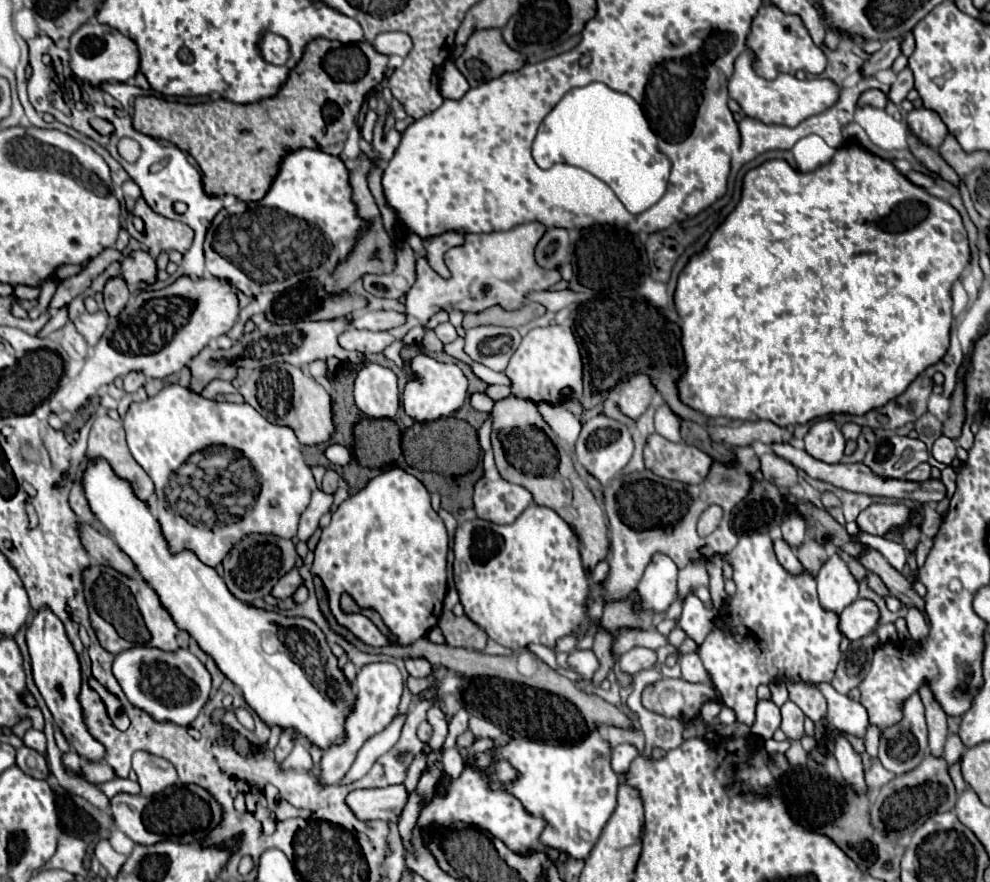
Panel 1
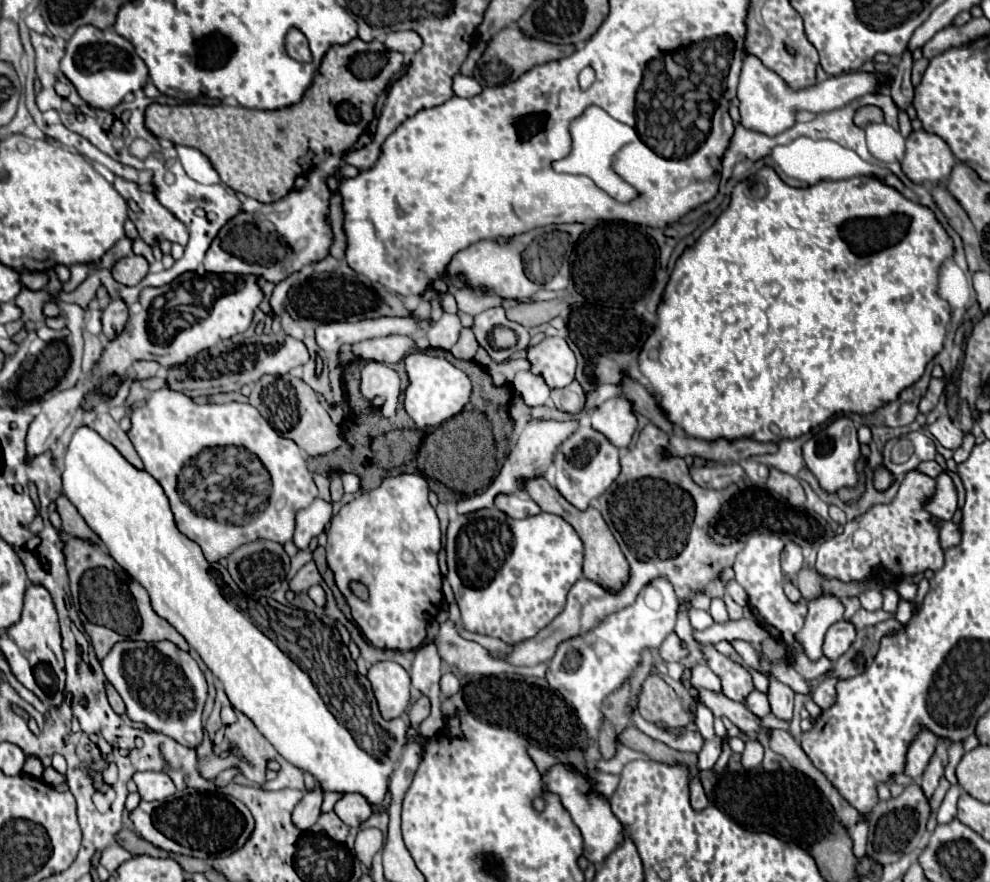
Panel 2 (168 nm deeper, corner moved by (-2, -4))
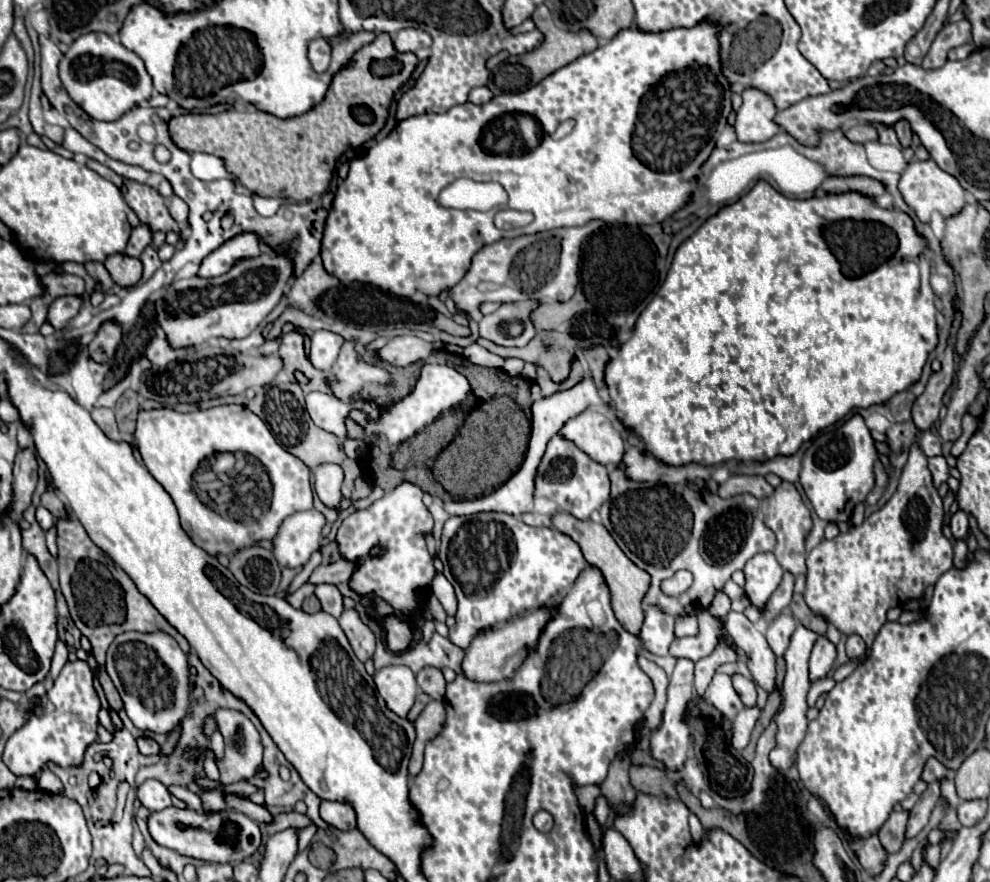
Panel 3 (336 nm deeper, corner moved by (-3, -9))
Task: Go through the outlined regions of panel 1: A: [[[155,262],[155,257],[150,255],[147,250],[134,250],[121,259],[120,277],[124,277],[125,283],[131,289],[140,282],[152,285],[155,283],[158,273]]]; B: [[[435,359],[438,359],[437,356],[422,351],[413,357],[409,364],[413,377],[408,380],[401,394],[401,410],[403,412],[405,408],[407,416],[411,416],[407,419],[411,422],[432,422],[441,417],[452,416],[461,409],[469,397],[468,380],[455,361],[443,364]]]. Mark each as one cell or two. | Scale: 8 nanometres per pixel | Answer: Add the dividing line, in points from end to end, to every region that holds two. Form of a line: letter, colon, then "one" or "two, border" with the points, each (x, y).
A: one
B: one

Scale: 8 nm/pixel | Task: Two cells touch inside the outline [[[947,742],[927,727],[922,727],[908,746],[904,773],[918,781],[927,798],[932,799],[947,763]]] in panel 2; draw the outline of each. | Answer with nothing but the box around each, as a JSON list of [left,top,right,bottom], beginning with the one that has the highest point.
[[904,727,936,781],[920,737,947,799]]

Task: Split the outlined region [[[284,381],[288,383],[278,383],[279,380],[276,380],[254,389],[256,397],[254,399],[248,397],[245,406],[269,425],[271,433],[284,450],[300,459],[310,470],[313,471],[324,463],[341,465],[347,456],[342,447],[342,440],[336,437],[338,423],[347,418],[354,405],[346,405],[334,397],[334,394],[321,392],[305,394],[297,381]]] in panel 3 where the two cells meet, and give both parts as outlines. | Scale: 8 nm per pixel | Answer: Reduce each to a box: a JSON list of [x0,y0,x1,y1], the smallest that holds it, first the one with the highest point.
[[245,380,347,471],[305,392,354,435]]

